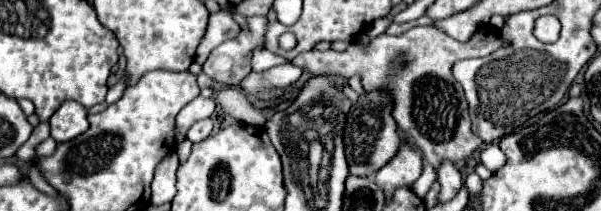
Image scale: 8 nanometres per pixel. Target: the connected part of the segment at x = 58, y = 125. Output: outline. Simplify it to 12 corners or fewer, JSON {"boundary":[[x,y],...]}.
{"boundary":[[67,100],[51,116],[51,138],[69,142],[89,128],[87,110]]}

